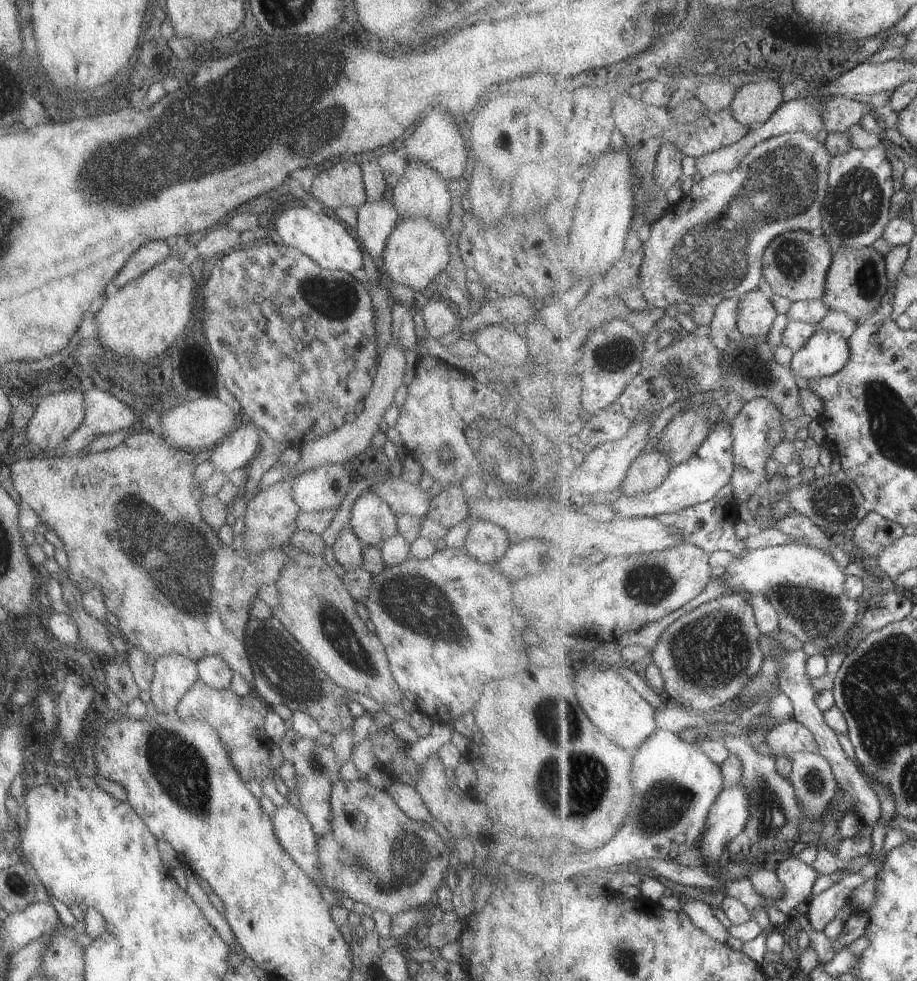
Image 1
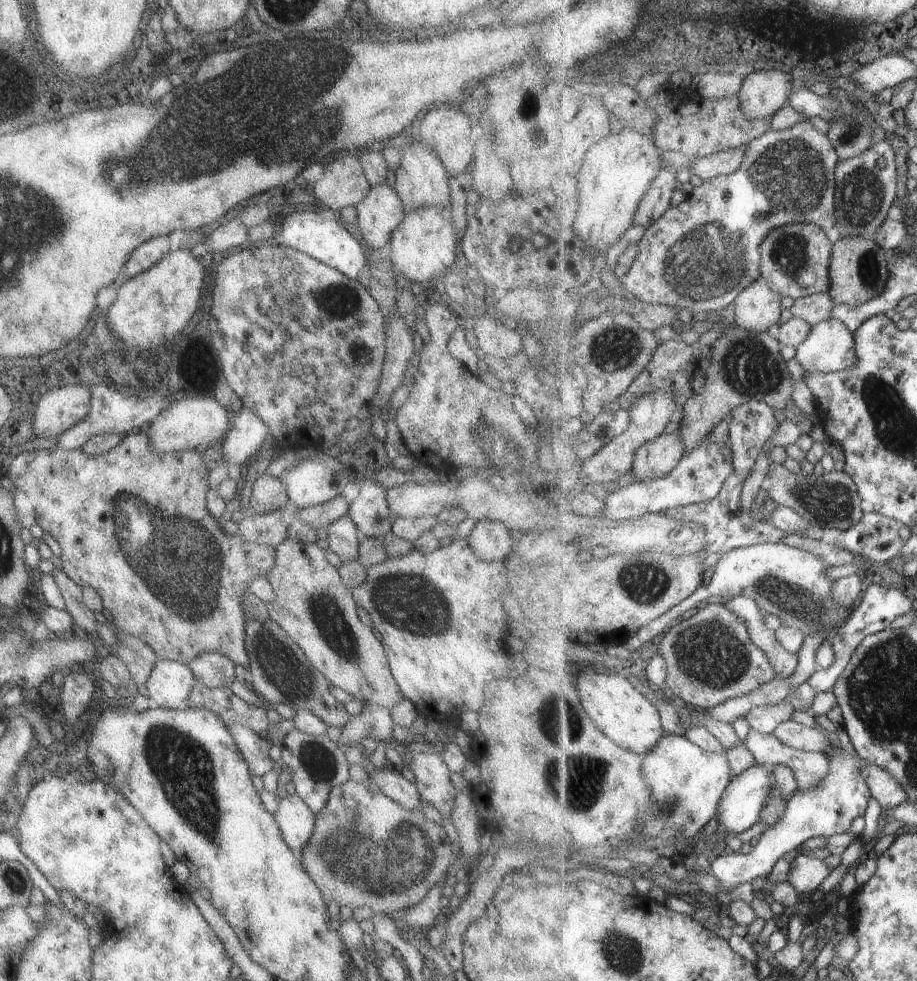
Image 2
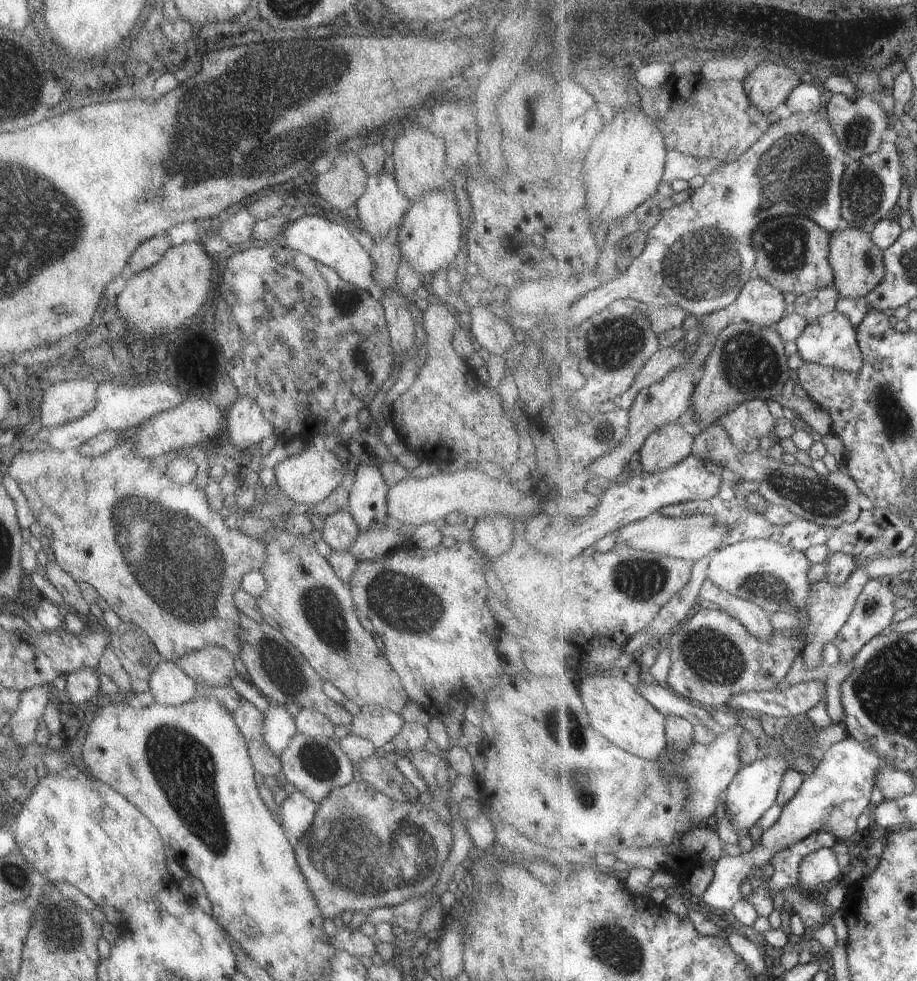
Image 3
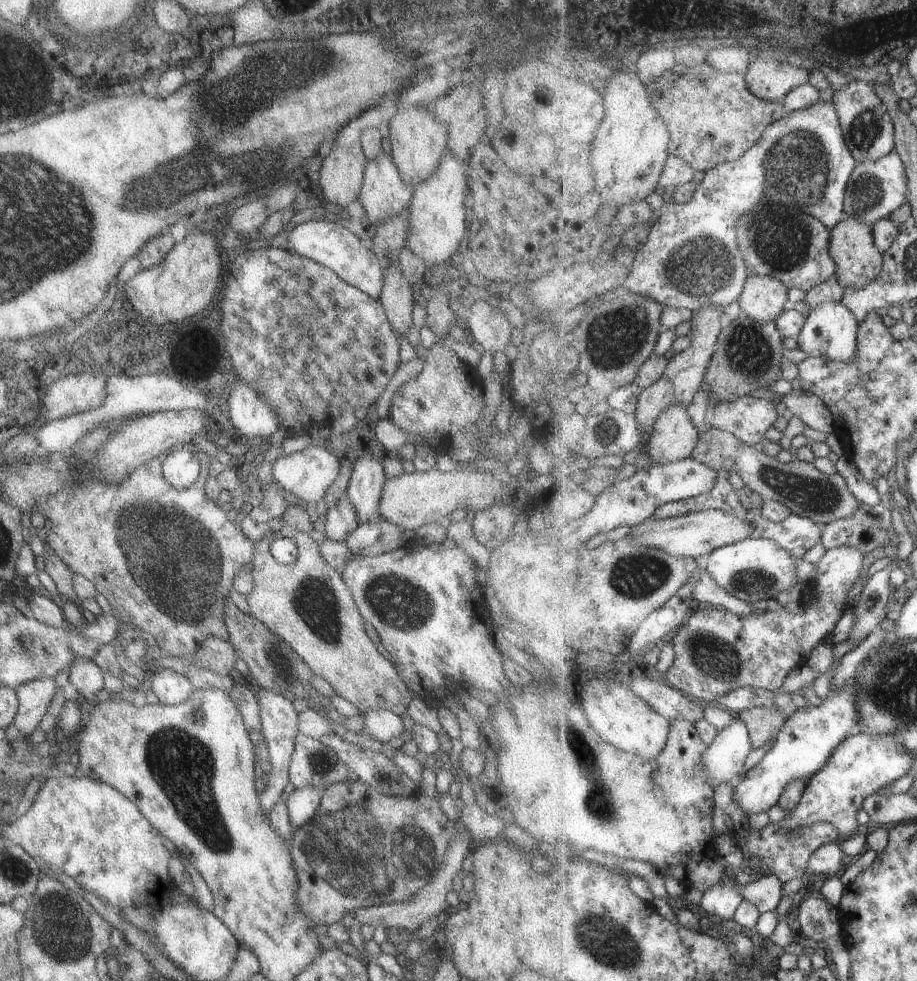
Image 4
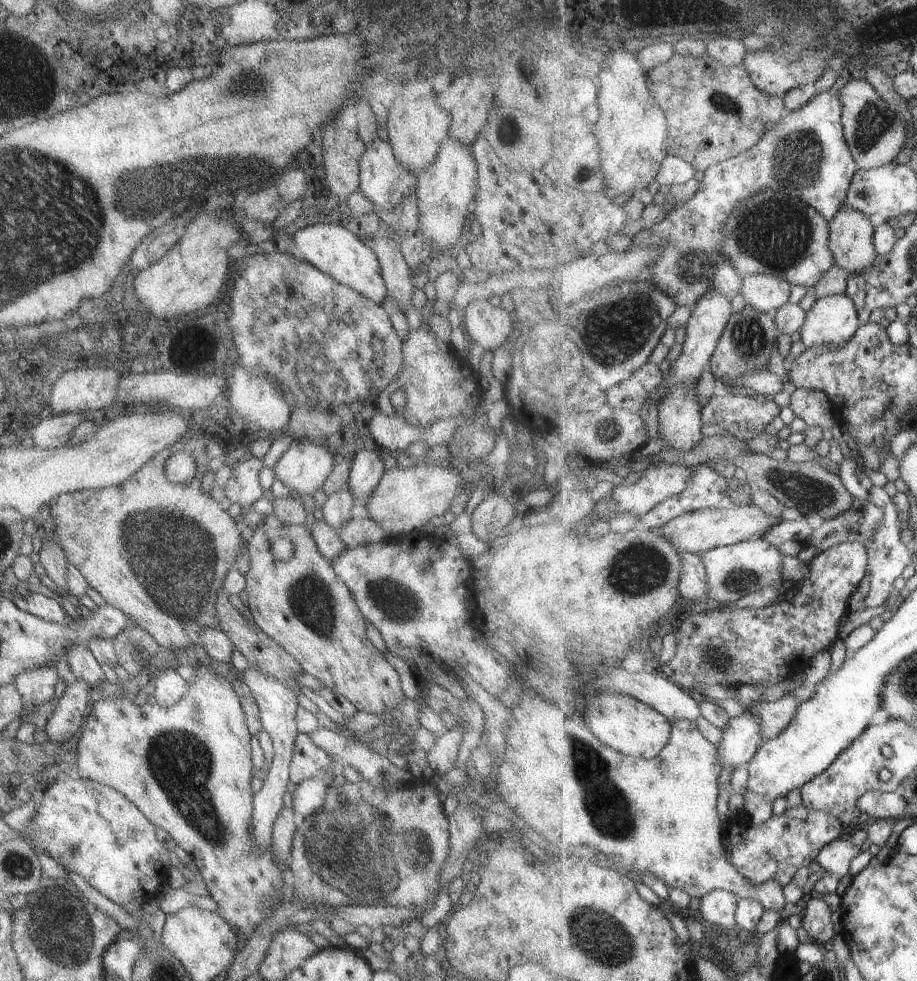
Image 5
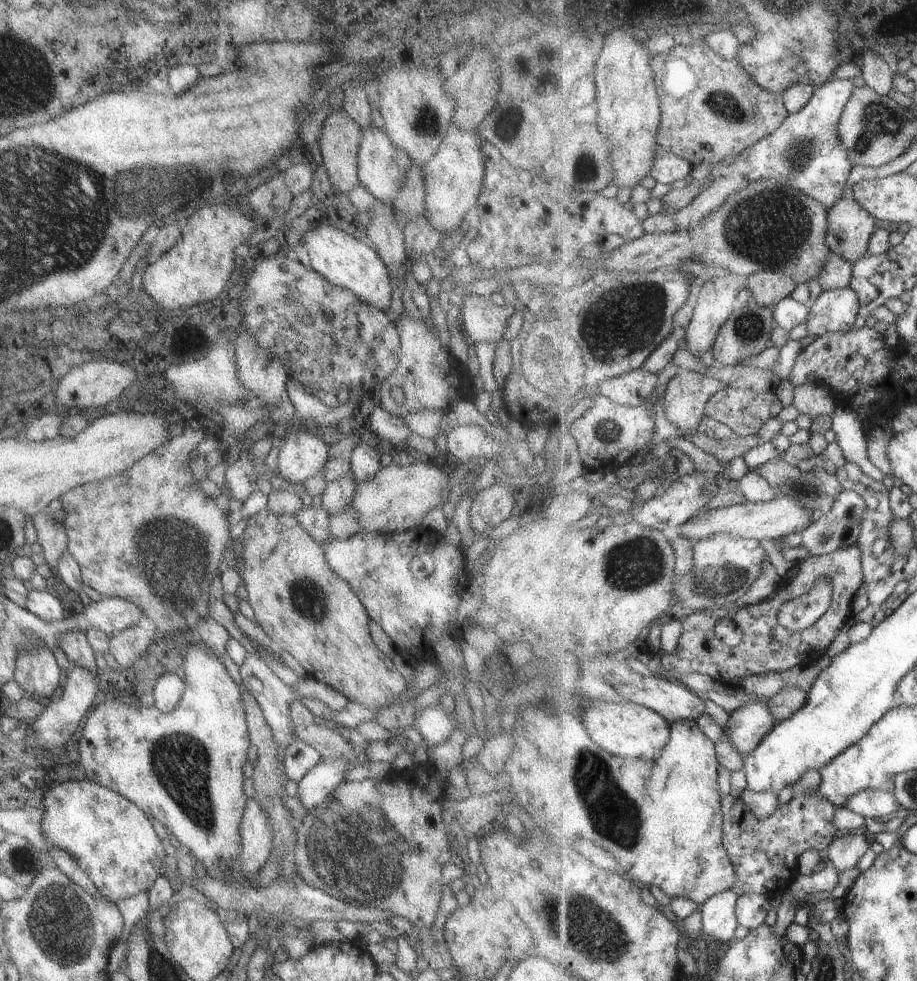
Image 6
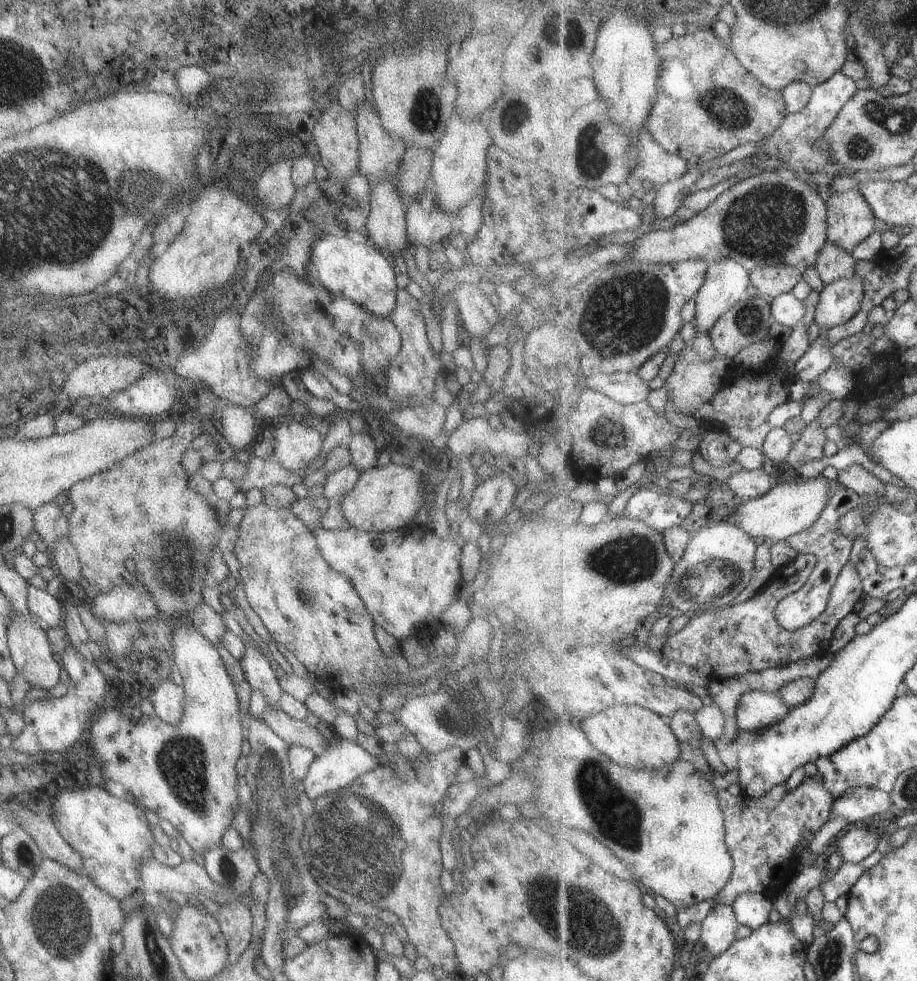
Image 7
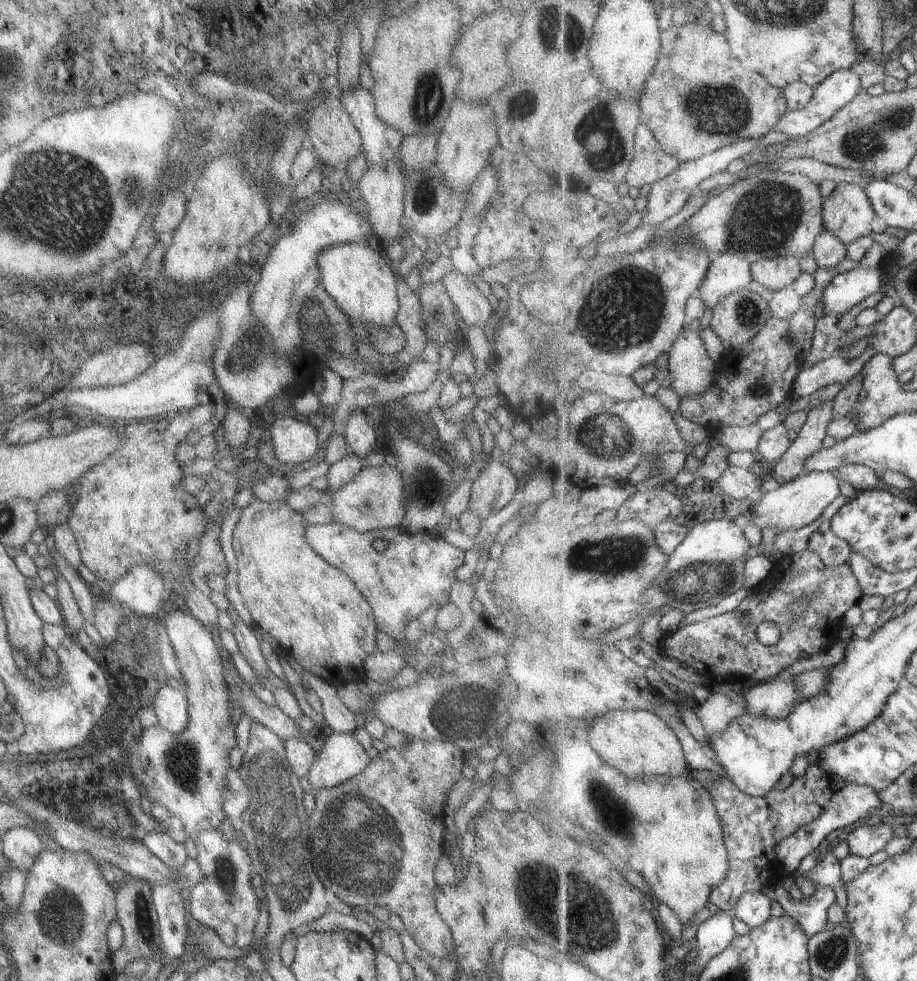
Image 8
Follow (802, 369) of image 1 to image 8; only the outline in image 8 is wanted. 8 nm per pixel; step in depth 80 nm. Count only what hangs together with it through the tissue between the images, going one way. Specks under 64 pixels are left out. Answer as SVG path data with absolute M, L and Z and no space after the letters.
M881 267L857 268L835 275L822 294L825 314L845 314L880 291Z

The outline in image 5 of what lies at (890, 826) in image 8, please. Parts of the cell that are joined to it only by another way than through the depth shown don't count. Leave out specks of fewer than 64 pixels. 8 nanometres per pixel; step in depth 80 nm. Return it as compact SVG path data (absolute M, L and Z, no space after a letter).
M843 836L823 847L815 860L819 866L842 877L849 875L851 860L859 856L865 846L857 848L847 839L847 836Z

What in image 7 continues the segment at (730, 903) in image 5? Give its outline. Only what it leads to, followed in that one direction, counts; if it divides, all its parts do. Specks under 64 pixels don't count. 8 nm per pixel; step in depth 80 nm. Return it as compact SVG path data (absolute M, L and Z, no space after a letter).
M721 902L714 904L715 908L701 922L699 941L703 945L703 950L715 958L735 943L739 922L732 904L721 904Z

